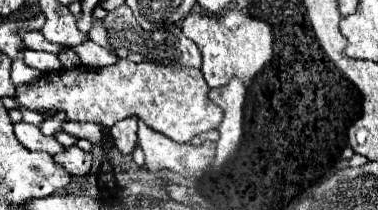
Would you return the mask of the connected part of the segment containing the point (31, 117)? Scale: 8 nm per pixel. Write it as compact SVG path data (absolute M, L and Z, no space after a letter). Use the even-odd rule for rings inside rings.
M18 104L16 109L21 113L23 121L33 124L37 127L40 127L41 123L45 120L42 115L37 114L35 112L31 112L31 110L27 110L27 108L23 108Z

